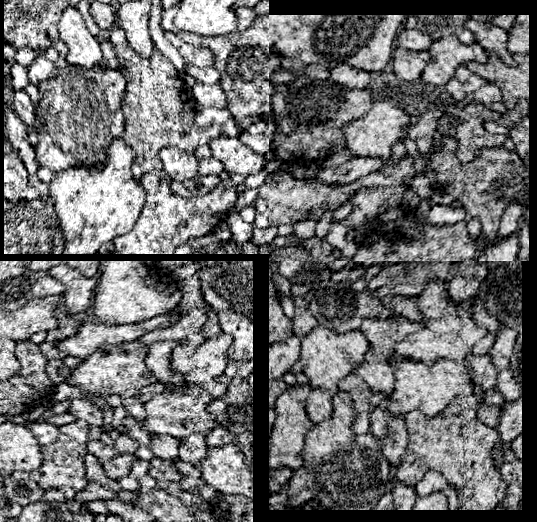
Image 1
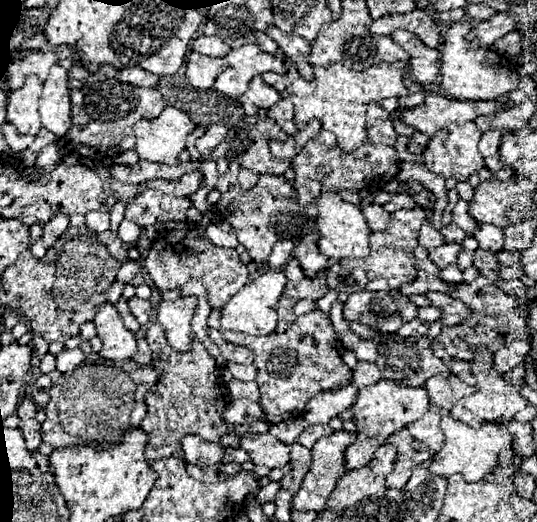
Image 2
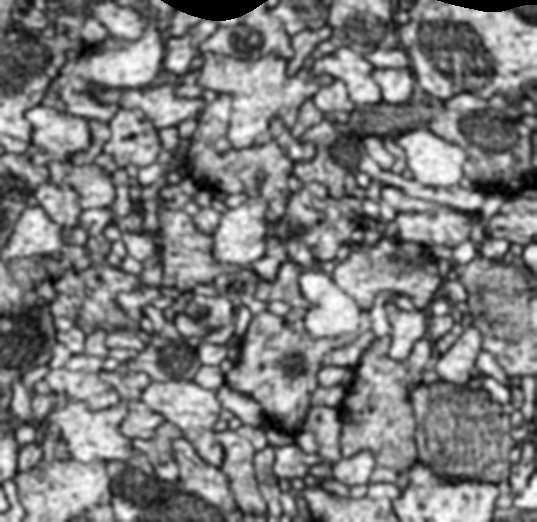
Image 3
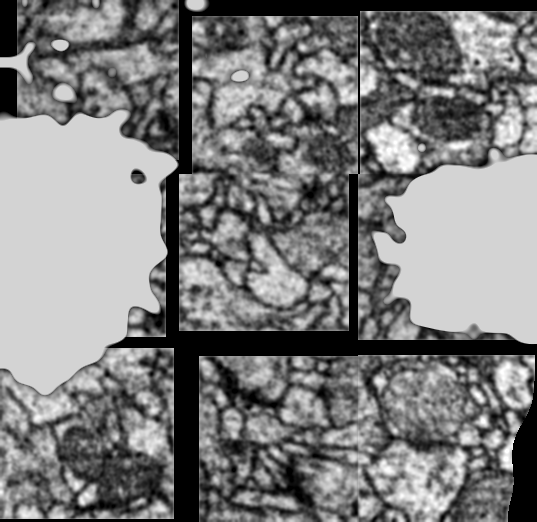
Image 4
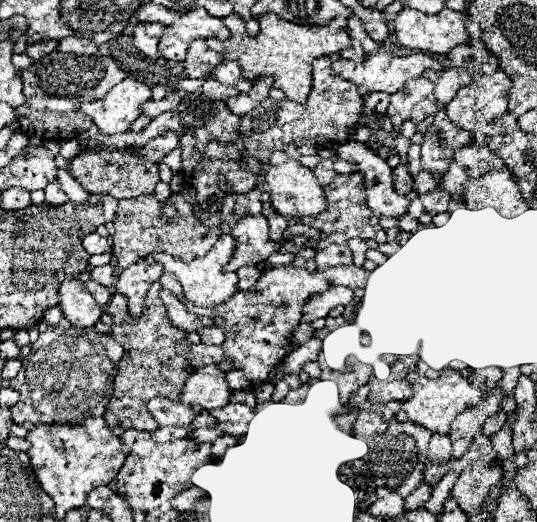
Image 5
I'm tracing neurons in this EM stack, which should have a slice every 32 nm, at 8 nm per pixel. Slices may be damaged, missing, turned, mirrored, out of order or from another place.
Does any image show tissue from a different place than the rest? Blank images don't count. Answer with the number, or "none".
none

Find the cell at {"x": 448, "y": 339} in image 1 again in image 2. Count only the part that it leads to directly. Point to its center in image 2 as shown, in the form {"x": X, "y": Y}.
{"x": 495, "y": 401}

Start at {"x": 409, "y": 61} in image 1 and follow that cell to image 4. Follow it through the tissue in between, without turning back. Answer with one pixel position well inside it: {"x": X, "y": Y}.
{"x": 366, "y": 76}

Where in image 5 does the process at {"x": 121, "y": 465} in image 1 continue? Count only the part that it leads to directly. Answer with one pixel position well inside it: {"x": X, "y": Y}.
{"x": 379, "y": 190}

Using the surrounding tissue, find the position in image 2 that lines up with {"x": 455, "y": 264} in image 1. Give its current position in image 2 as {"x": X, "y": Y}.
{"x": 500, "y": 337}

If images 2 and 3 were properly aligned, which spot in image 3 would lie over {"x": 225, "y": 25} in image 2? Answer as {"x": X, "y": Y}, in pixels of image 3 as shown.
{"x": 374, "y": 35}

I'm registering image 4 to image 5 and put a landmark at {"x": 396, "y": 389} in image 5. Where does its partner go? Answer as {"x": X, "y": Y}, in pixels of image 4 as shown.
{"x": 81, "y": 379}

